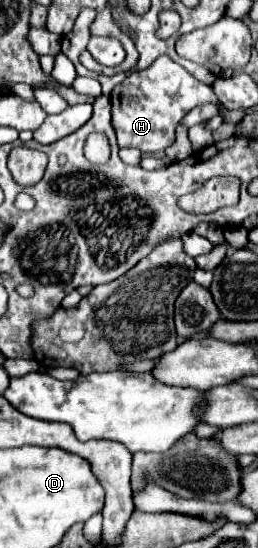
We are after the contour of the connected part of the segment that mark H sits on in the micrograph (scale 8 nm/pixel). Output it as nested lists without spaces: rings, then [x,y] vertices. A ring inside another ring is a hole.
[[[159,57],[151,67],[131,73],[111,93],[113,105],[113,127],[117,133],[119,147],[137,147],[143,153],[165,151],[175,141],[175,129],[179,121],[197,105],[213,103],[221,105],[209,85],[195,81],[181,65],[169,57]]]

